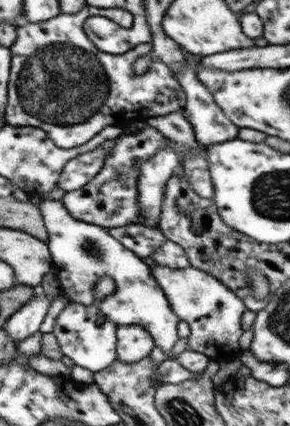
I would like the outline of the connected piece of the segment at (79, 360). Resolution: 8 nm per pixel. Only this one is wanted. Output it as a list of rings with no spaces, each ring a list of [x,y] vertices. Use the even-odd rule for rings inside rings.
[[[69,302],[69,306],[63,308],[57,316],[52,333],[57,337],[64,356],[70,358],[75,365],[96,373],[108,369],[117,358],[116,328],[97,308]]]

